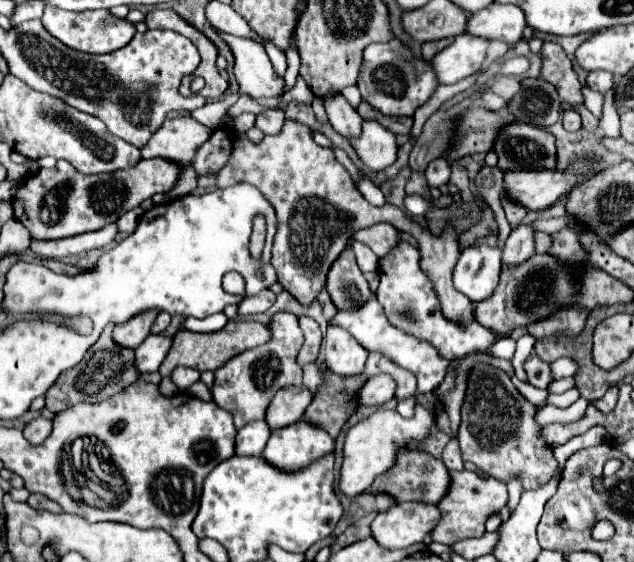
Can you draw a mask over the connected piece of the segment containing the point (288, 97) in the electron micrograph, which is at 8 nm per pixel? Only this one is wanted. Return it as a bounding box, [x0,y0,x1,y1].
[280,75,314,108]

